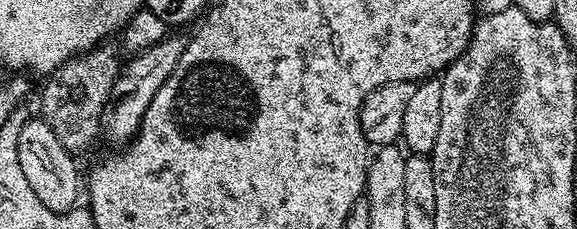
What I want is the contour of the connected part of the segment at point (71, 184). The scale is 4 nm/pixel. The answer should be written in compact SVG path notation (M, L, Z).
M36 118L25 126L16 136L16 149L18 150L18 162L22 166L22 174L26 174L26 182L30 182L30 186L34 190L34 194L38 194L40 201L48 207L51 212L66 213L71 212L77 207L78 201L82 196L82 172L76 169L73 153L66 150L66 146L62 146L62 142L58 138L58 134L54 134L54 130L50 130L50 126L43 118Z

